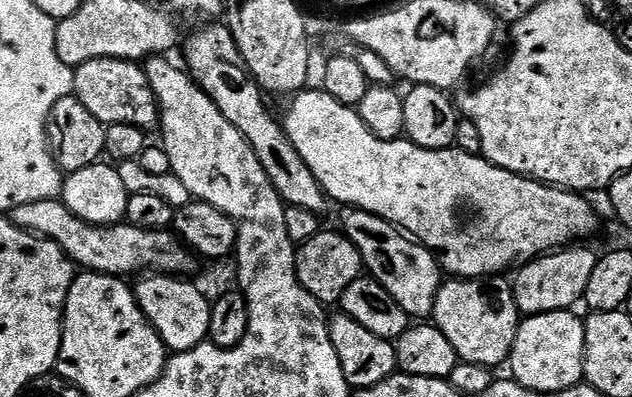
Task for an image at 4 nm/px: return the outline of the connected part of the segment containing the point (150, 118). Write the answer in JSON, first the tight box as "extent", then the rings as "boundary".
{"extent":[72,57,161,131],"boundary":[[[104,57],[103,59],[91,59],[87,63],[76,66],[76,68],[73,69],[72,96],[77,97],[79,99],[79,103],[83,103],[83,107],[87,107],[87,111],[91,111],[91,115],[95,115],[95,119],[99,119],[99,123],[104,126],[114,125],[115,123],[129,123],[131,127],[139,127],[140,129],[146,131],[152,131],[152,129],[156,130],[158,128],[161,119],[161,113],[157,109],[157,100],[155,99],[155,95],[151,91],[149,80],[147,79],[144,68],[142,68],[142,66],[135,61],[124,61],[123,59],[107,59],[106,57]]]}

